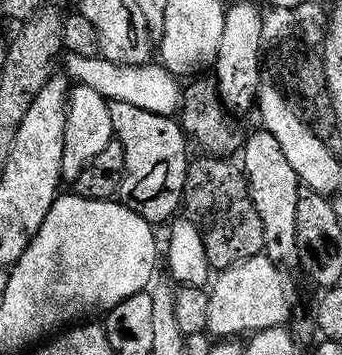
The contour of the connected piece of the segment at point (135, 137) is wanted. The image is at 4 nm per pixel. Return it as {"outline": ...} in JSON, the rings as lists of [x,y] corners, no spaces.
{"outline":[[[109,101],[114,135],[124,146],[126,173],[120,193],[121,203],[152,226],[179,215],[186,194],[186,171],[190,169],[191,157],[186,156],[188,137],[181,123],[174,116],[148,114],[140,106],[128,106],[128,102]]]}

